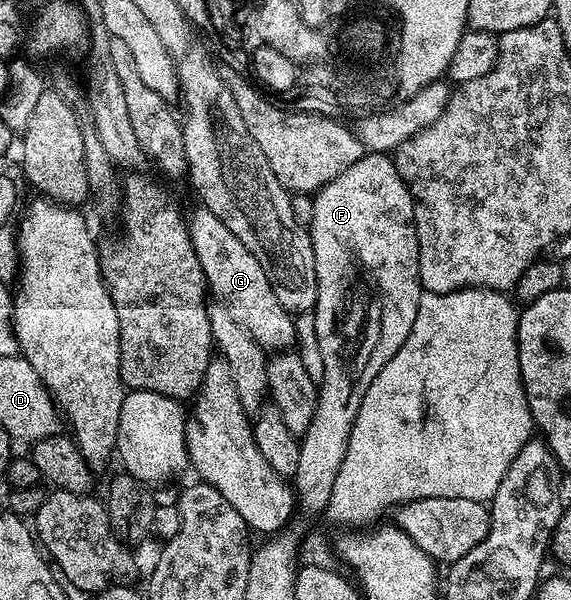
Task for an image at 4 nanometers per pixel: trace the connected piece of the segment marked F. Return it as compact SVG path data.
M374 152L364 153L357 164L349 164L341 176L329 180L313 198L313 216L309 223L309 233L313 244L313 256L315 257L315 271L317 272L317 300L313 311L316 320L317 344L320 345L321 358L324 360L324 376L319 386L319 403L317 412L309 424L309 428L298 439L299 455L297 456L297 472L293 479L293 493L300 511L307 514L319 514L328 509L333 496L333 484L337 484L337 472L341 472L341 460L345 460L345 452L349 444L349 436L353 432L353 424L357 420L357 412L361 408L361 400L365 400L365 392L369 392L369 384L377 380L377 372L389 364L391 357L400 350L413 328L413 320L417 320L417 308L419 297L425 293L419 284L419 237L415 231L415 202L411 199L409 188L403 182L403 178L397 172L395 163L390 153L377 154Z

